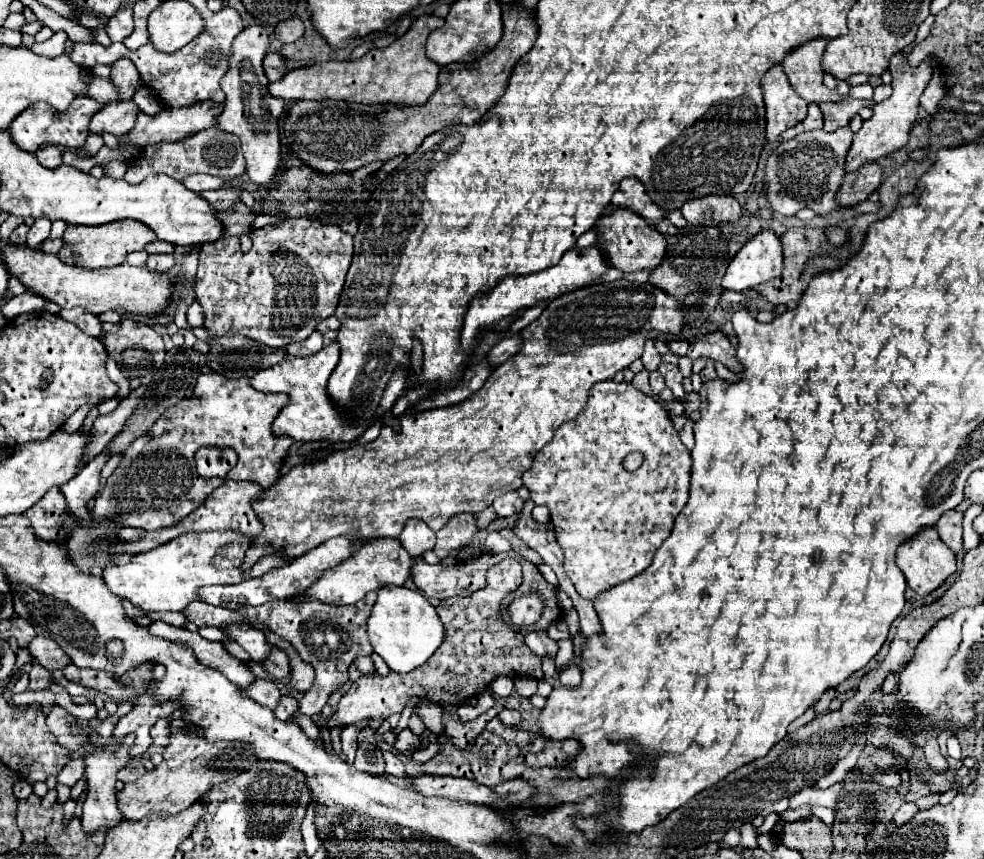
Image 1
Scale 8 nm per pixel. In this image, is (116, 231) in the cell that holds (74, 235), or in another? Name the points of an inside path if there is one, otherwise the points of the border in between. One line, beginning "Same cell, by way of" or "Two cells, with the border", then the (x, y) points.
Same cell, by way of (95, 236)

